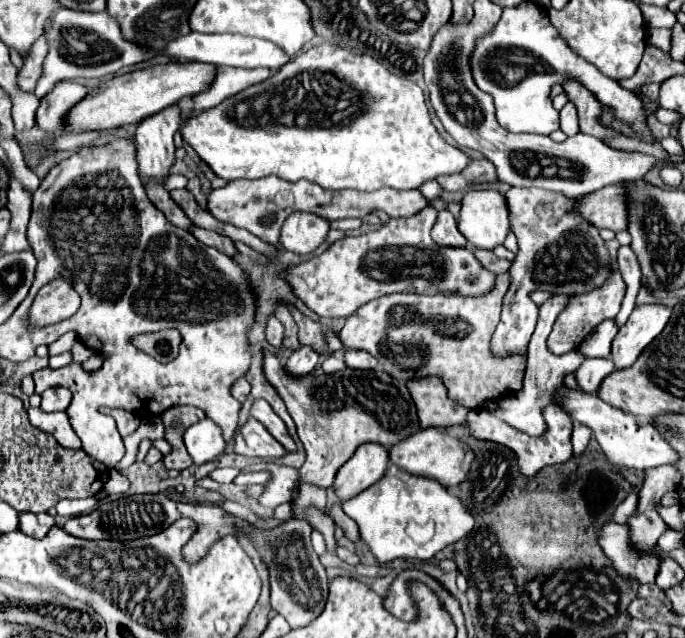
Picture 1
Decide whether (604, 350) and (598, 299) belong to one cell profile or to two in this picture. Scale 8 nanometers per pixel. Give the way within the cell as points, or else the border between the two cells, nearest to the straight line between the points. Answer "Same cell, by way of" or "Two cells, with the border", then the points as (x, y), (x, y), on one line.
Two cells, with the border (578, 353), (580, 345), (587, 339), (588, 335), (592, 334), (592, 331), (596, 330), (596, 327), (600, 323), (603, 323), (608, 319), (615, 320)

